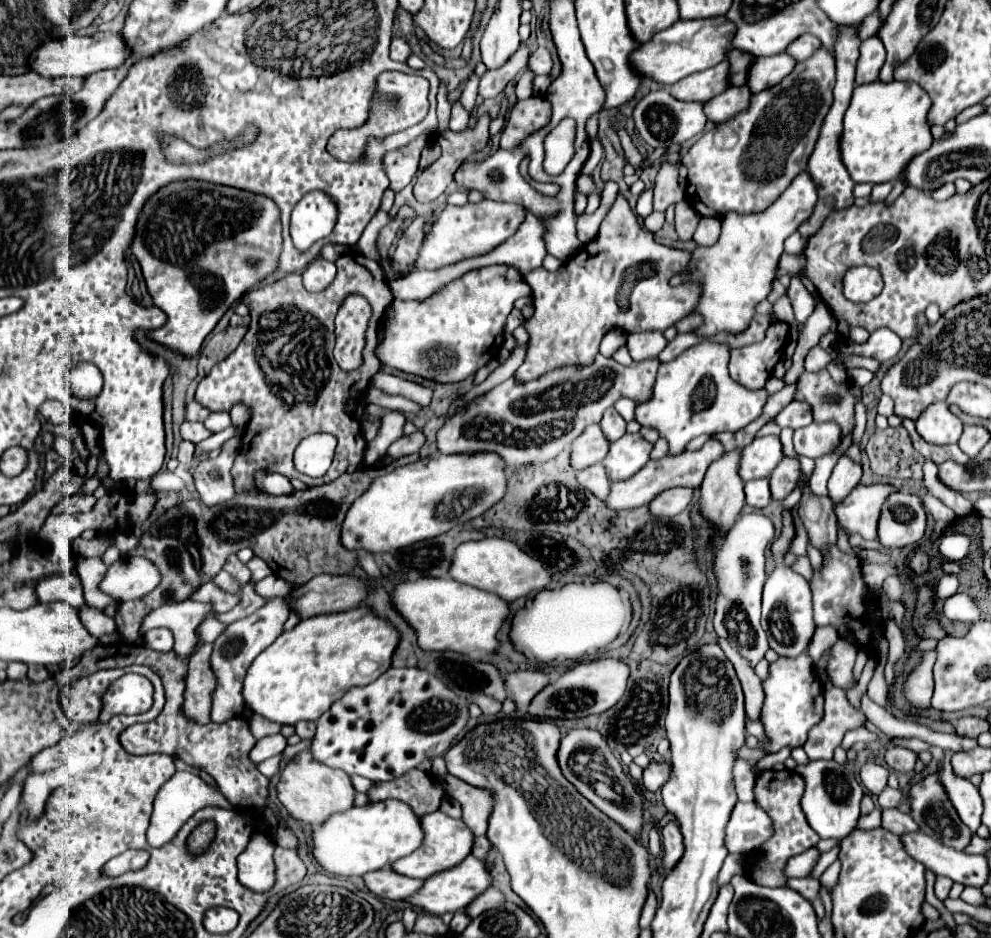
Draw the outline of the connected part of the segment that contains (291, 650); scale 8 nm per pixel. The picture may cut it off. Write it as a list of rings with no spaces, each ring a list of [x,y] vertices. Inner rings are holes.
[[[366,607],[302,619],[252,661],[242,687],[244,705],[252,713],[280,725],[316,721],[352,687],[366,685],[386,671],[396,643],[398,631],[384,619],[376,619]],[[360,665],[370,665],[372,669],[366,671]]]

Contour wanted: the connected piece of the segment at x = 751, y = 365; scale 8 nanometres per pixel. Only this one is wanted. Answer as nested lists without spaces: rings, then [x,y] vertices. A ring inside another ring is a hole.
[[[778,319],[772,321],[762,341],[730,351],[730,377],[746,389],[762,389],[770,379],[774,365],[780,361],[786,341],[788,323]],[[772,331],[780,331],[780,335]]]

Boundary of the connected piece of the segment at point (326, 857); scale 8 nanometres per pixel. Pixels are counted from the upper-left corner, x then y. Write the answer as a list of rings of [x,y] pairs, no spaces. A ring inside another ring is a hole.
[[[388,799],[334,813],[322,825],[316,825],[312,829],[312,855],[324,873],[352,877],[388,867],[396,859],[410,855],[420,847],[422,837],[420,819],[412,815],[412,809],[406,803]]]

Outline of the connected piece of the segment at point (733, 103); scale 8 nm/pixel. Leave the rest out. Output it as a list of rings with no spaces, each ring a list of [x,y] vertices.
[[[746,85],[728,87],[722,95],[716,95],[704,103],[704,115],[712,123],[724,123],[738,111],[744,111],[744,107],[748,107],[750,97],[752,93],[748,91]]]

